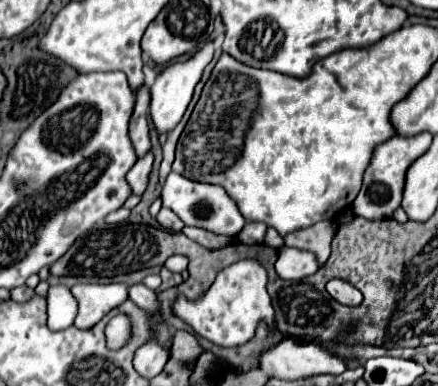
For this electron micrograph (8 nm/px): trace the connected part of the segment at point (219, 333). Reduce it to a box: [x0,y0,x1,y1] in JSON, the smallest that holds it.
[173,259,276,347]

